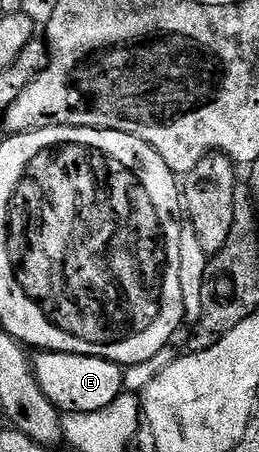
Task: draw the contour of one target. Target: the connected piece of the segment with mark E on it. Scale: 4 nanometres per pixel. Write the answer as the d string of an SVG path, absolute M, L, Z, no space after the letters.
M42 350L32 355L33 374L39 380L39 388L55 404L57 409L65 414L78 414L79 412L99 412L99 408L107 408L123 392L125 376L122 367L114 362L108 362L95 356L83 356L82 354L64 354L54 350Z

